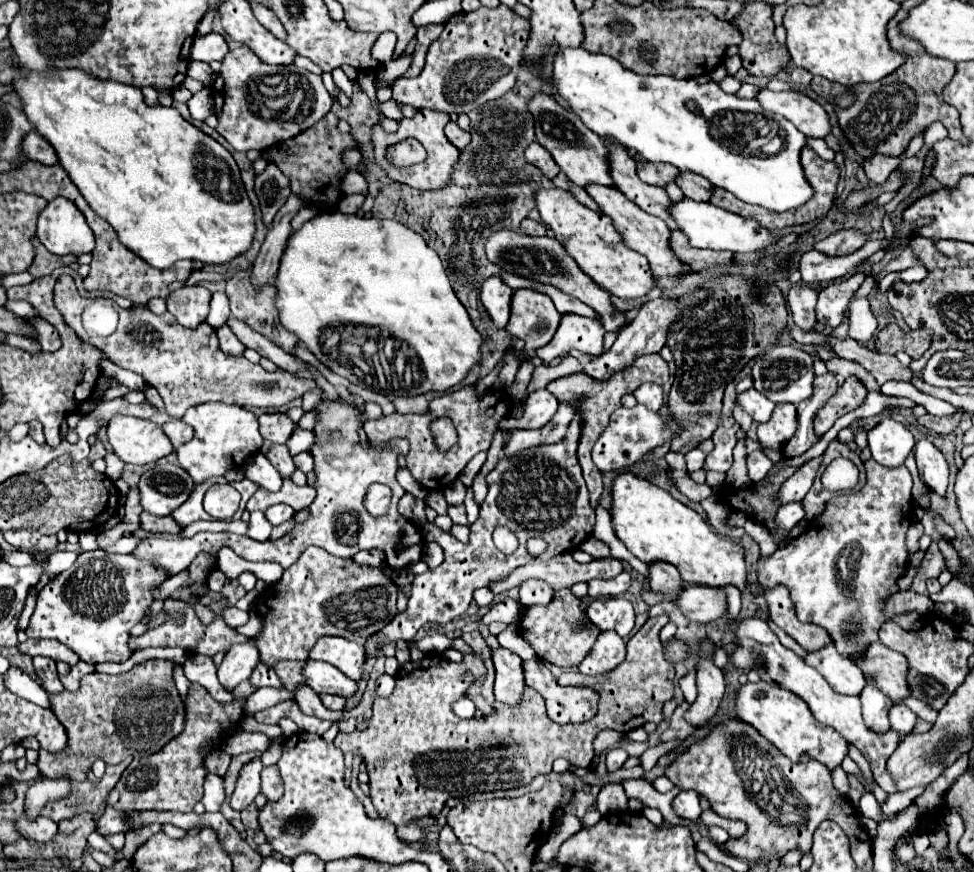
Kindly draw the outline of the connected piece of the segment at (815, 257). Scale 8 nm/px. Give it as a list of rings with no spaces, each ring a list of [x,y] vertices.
[[[870,240],[860,250],[846,256],[826,256],[818,250],[808,250],[800,258],[800,274],[806,284],[822,284],[830,280],[838,280],[850,276],[858,270],[862,262],[866,262],[874,252],[890,246],[890,240]]]

